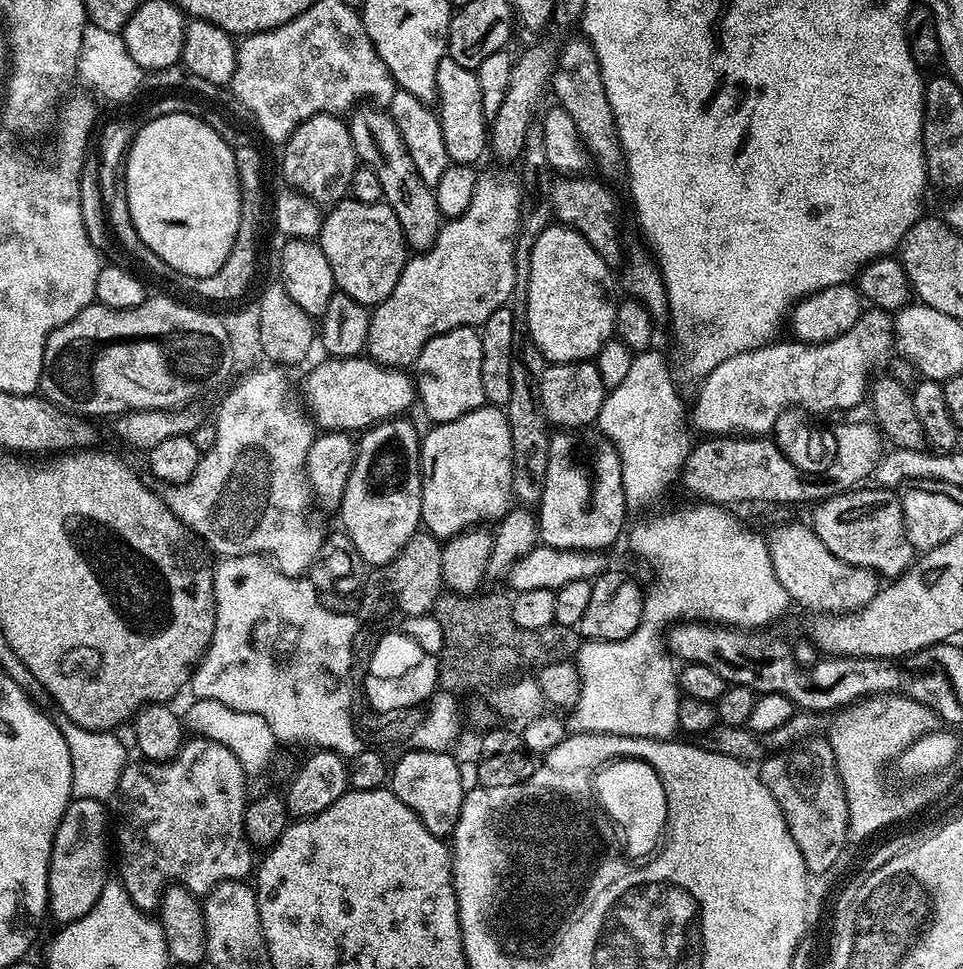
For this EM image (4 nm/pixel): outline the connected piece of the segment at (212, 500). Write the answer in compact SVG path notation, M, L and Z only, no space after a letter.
M264 366L268 368L260 368L257 372L249 374L245 380L240 380L236 385L233 383L231 387L223 393L224 401L220 404L220 409L216 412L216 437L212 440L212 449L205 451L198 462L198 470L194 470L194 474L186 482L181 484L170 484L163 489L162 499L168 505L168 509L172 511L176 517L183 522L191 532L196 533L201 541L213 553L217 552L217 557L225 556L262 556L267 558L271 563L279 568L282 574L287 576L301 577L306 568L310 567L316 560L316 555L322 552L322 532L312 525L312 516L308 511L314 505L314 493L310 483L310 473L308 470L308 451L312 445L312 441L318 435L317 425L314 423L309 409L306 407L305 401L298 393L292 389L292 384L288 381L288 376L283 367L280 366Z

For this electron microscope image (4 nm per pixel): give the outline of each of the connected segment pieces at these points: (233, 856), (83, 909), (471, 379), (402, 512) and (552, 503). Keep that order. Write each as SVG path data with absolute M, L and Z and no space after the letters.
M188 738L180 745L180 751L167 762L143 758L137 759L137 761L137 764L125 763L120 775L120 787L118 789L120 816L124 819L124 825L120 828L120 873L118 873L118 879L123 884L126 894L130 894L134 906L140 908L142 912L152 914L159 909L160 897L164 889L169 886L179 886L188 888L191 892L197 894L207 894L224 880L244 880L247 877L247 872L249 871L249 875L254 868L254 860L252 864L254 848L248 837L244 835L244 806L250 799L250 791L248 792L247 786L244 785L246 773L243 766L238 762L238 758L234 758L234 754L230 754L230 750L226 750L226 746L222 746L218 742L203 738Z
M73 799L62 814L56 837L52 843L52 857L48 863L48 912L63 926L82 918L102 894L102 886L110 879L108 873L108 812L98 800Z
M455 328L428 340L414 365L418 404L424 407L432 424L454 422L462 414L485 407L482 394L482 342L476 328Z
M408 418L385 420L365 431L356 446L356 461L346 482L344 497L340 499L338 511L343 531L348 533L350 542L365 565L380 564L387 566L395 556L412 540L421 527L422 490L420 489L420 441L421 433Z
M556 430L549 442L549 462L538 507L540 538L551 548L572 548L575 552L605 550L625 531L624 483L618 450L599 430Z

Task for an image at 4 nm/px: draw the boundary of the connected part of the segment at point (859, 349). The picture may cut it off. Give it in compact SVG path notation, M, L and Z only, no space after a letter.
M868 310L858 318L858 322L854 322L854 326L850 326L850 330L846 330L846 334L842 334L833 340L827 340L821 344L806 344L803 342L791 342L792 344L776 343L769 342L763 344L760 348L746 350L742 354L734 354L734 358L726 358L726 362L722 362L722 366L714 366L711 369L709 376L700 384L698 391L695 393L695 395L697 394L696 409L692 412L697 426L704 431L704 434L739 434L744 438L764 438L773 431L778 416L788 409L799 409L811 414L811 412L832 412L835 408L856 408L863 400L865 403L866 393L870 388L870 377L873 375L872 370L887 358L888 351L890 353L893 351L894 320L889 313L883 310Z

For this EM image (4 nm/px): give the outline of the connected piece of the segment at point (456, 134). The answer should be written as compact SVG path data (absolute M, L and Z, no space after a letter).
M447 54L438 62L438 78L436 79L436 98L438 101L438 115L442 126L442 142L446 142L446 154L453 164L477 163L476 159L483 154L484 148L490 144L490 124L482 114L482 90L478 90L478 78L475 71L466 66L458 66Z

